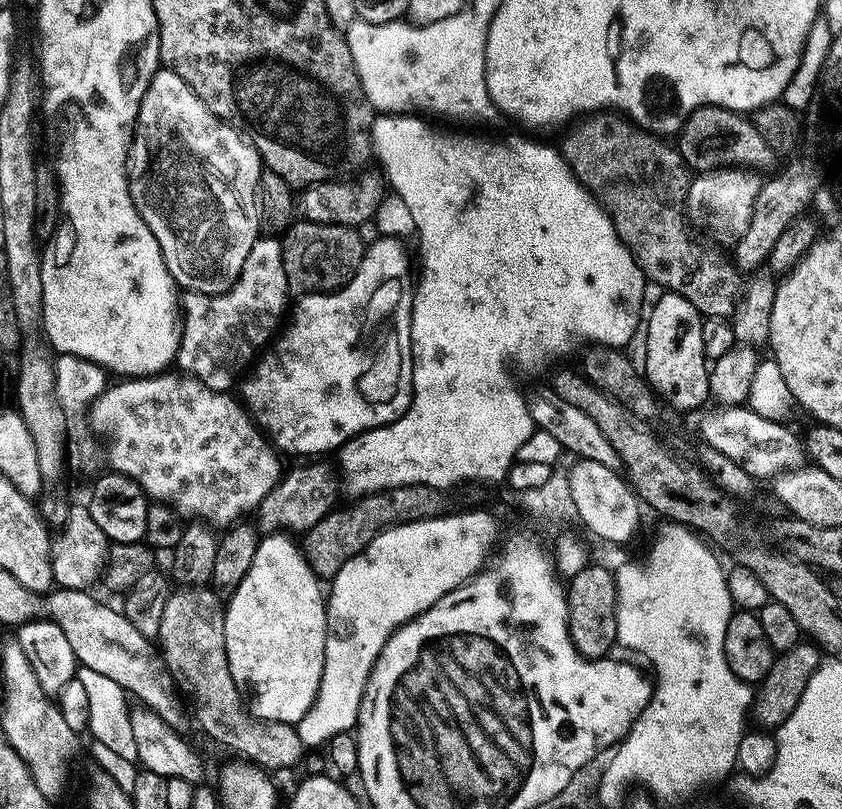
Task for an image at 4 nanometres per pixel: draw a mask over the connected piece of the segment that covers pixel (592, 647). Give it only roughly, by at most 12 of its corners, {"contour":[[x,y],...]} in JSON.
{"contour":[[589,562],[567,581],[576,655],[617,643],[616,577]]}

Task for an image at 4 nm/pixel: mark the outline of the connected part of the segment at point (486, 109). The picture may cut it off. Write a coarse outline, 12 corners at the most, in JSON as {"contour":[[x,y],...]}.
{"contour":[[371,24],[346,39],[373,109],[497,119],[488,24]]}

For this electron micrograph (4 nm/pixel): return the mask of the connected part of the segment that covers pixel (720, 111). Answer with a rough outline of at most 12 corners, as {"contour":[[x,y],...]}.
{"contour":[[708,104],[678,133],[693,173],[760,170],[777,149],[747,115]]}

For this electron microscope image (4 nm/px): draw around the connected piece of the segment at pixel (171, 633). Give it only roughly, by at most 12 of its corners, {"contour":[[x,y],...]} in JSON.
{"contour":[[184,586],[158,647],[195,723],[265,770],[299,765],[295,727],[253,716],[221,597]]}

